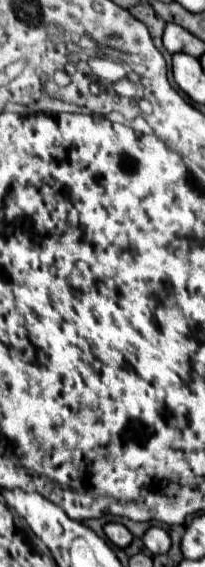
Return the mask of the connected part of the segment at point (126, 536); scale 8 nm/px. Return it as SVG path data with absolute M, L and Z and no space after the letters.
M107 524L105 534L115 546L121 546L121 548L127 548L131 544L131 540L133 540L131 532L123 524Z

